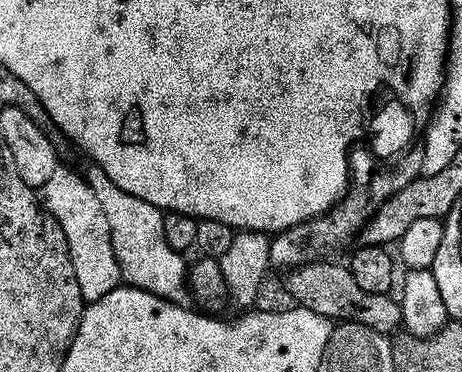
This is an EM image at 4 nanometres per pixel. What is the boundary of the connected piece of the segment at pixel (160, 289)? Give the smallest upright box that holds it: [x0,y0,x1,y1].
[84,163,190,304]

